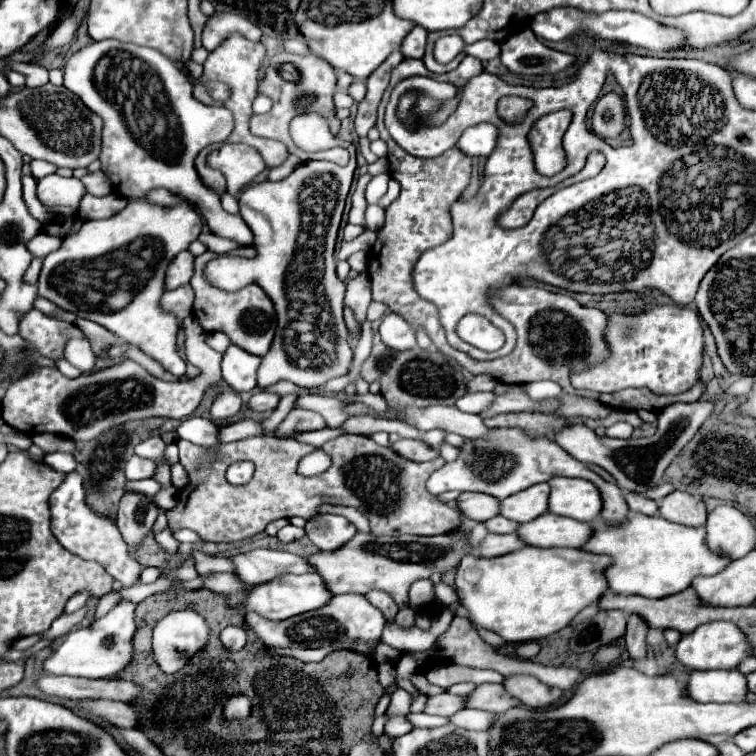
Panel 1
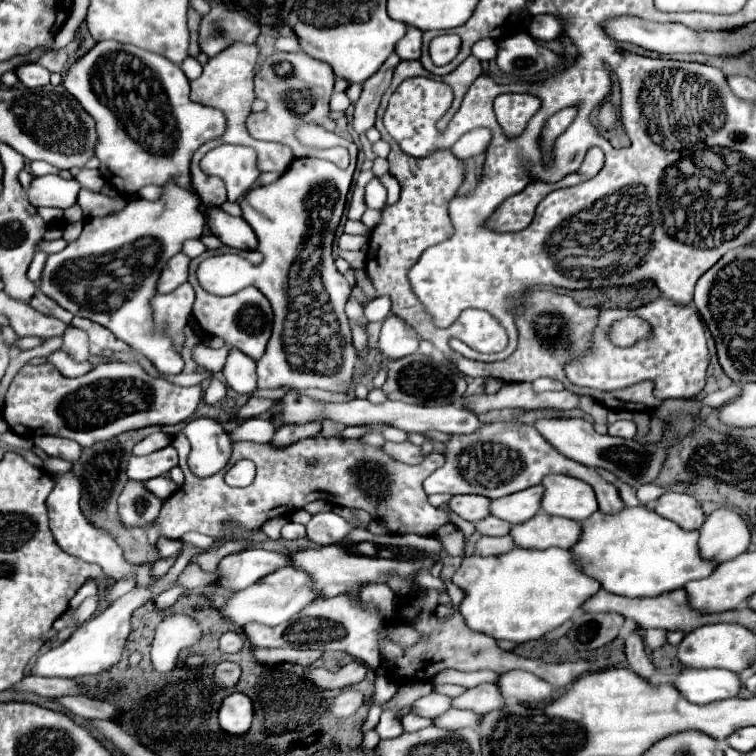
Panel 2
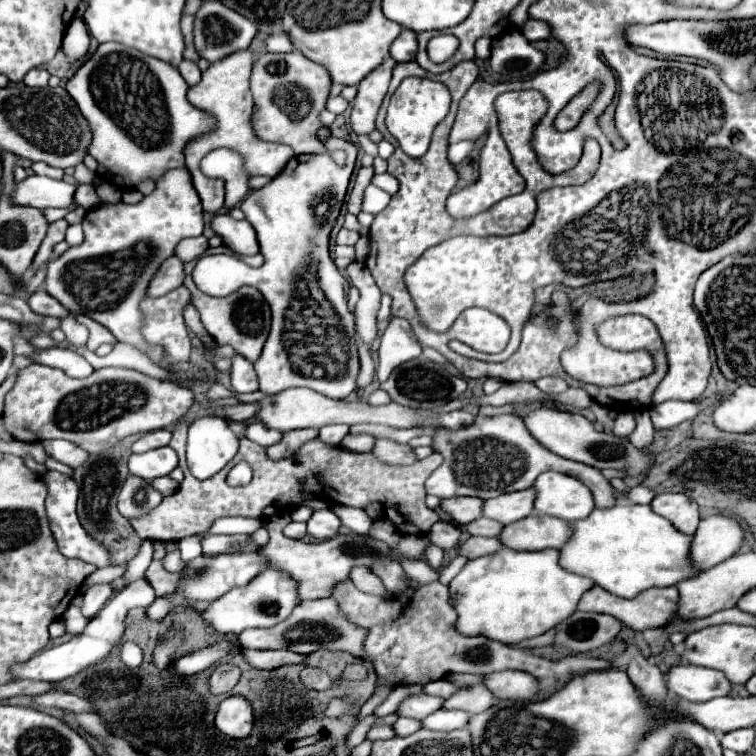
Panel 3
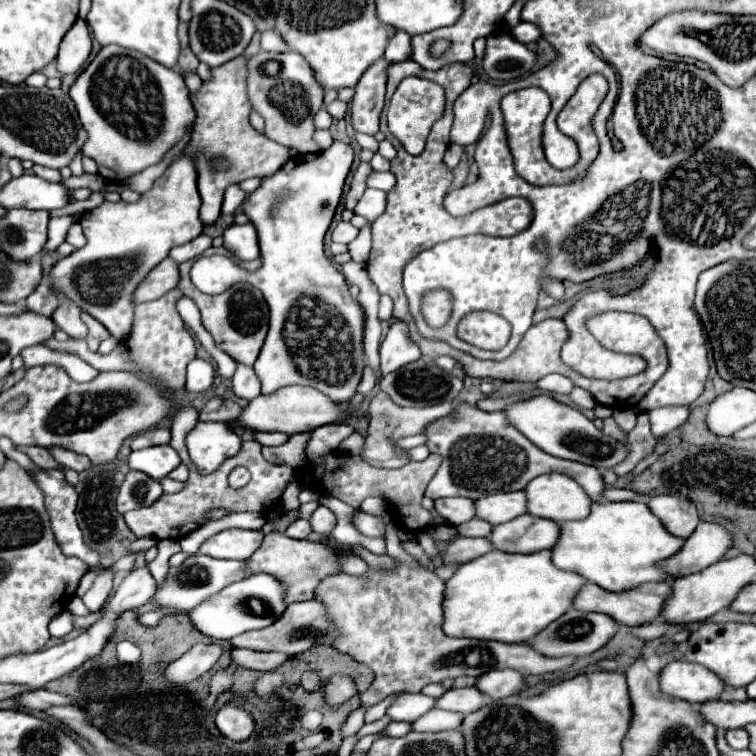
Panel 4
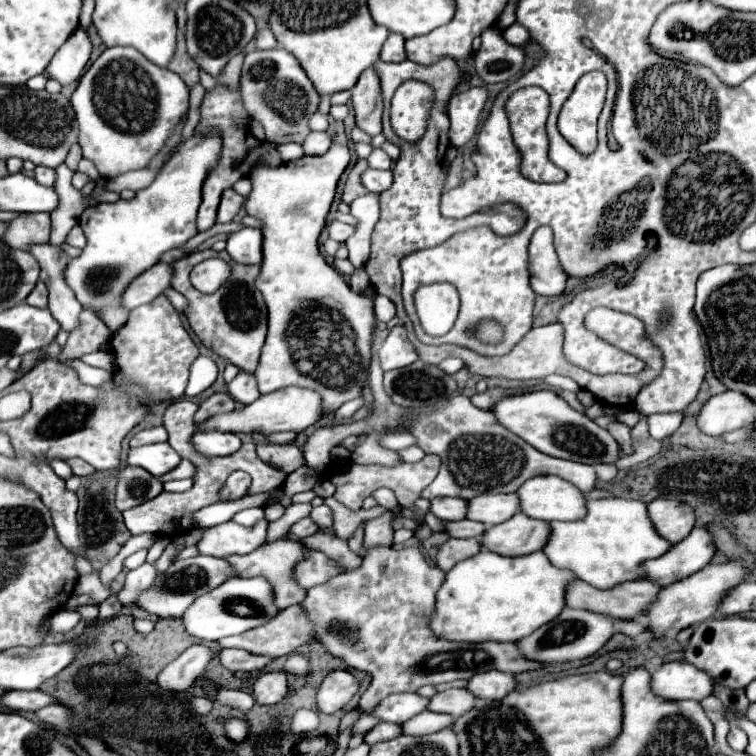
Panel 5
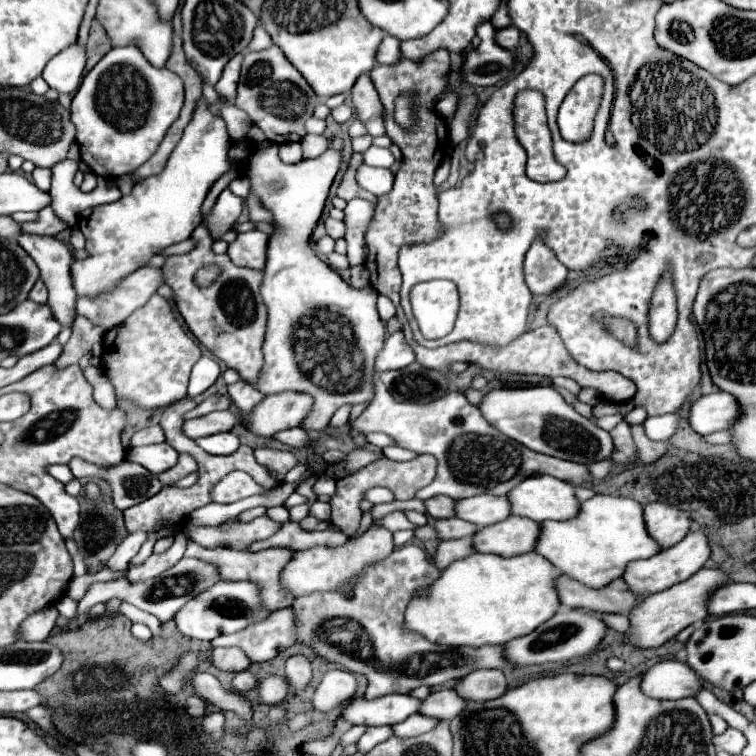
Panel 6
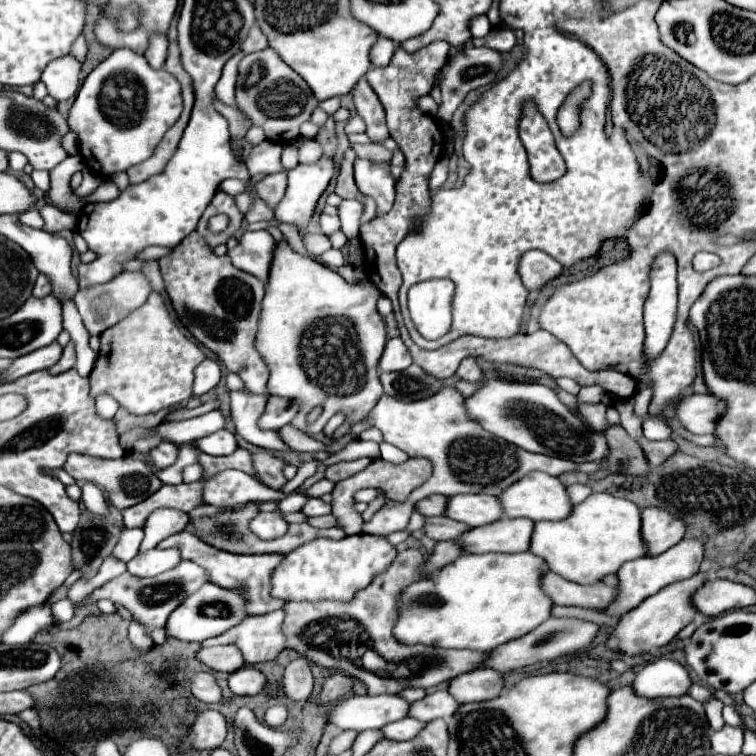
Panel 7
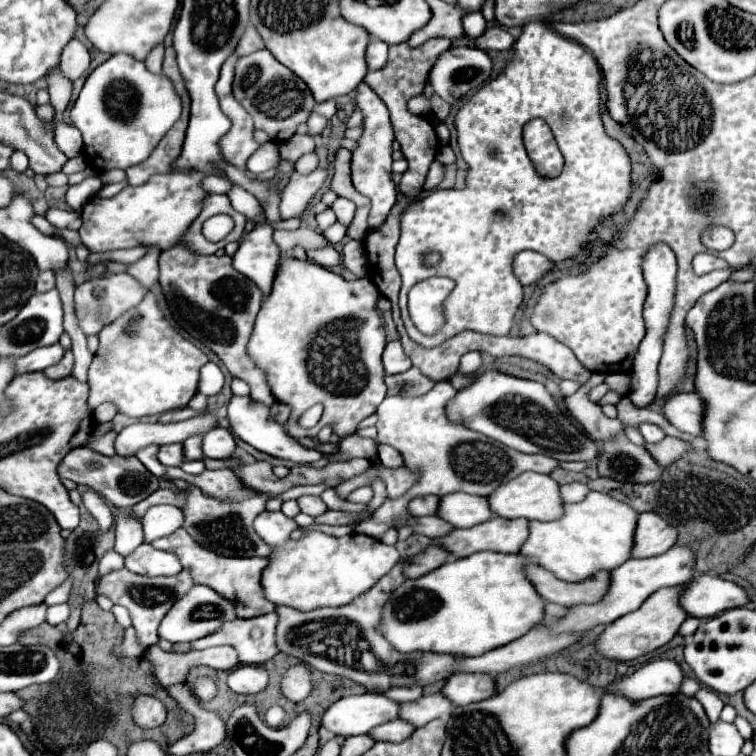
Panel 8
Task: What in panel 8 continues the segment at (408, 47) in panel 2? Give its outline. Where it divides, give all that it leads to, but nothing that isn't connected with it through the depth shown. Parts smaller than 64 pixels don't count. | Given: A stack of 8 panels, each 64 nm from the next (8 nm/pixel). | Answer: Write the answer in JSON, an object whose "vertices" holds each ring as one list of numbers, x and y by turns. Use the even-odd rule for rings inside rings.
{"vertices":[[372,40,368,50,366,50,366,62,370,70,378,70,384,68,388,60,388,44,382,40]]}

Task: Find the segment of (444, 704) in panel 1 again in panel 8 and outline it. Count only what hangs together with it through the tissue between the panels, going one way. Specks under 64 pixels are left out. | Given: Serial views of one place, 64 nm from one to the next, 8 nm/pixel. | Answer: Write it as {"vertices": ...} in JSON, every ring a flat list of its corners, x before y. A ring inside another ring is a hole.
{"vertices":[[366,692,362,696,346,696,334,702,322,716,322,726,334,734,356,736,368,734,374,726,396,720,400,702,384,694]]}

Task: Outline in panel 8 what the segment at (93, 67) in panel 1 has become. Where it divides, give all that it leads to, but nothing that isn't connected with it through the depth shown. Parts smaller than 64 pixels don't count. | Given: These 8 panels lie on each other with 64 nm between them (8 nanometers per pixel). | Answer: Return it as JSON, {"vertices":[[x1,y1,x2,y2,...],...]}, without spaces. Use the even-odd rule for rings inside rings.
{"vertices":[[112,54,88,78,70,110,70,122,82,132,86,162,94,170,126,170,144,162,162,136,180,118,182,100,164,74,152,74,130,54],[258,226,244,234,240,240,240,248,232,256,232,260,234,268,240,274,248,276,252,282,256,282,264,296,268,296,278,264,282,260,280,248,272,240,272,228]]}

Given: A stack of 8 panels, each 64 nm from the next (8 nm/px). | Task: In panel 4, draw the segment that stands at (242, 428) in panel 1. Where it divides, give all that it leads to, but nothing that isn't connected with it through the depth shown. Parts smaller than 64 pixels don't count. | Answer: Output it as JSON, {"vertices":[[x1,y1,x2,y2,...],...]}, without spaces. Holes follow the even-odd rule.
{"vertices":[[254,432,254,440,260,442,262,446,276,446,286,442,288,434,278,434,278,432]]}

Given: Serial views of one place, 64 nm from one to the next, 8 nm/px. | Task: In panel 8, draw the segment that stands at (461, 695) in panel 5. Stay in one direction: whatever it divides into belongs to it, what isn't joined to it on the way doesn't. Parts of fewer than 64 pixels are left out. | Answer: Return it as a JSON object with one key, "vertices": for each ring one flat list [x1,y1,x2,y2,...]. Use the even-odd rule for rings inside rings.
{"vertices":[[436,692,430,696,422,696,414,702,402,704,400,718,406,722,412,722,416,728,420,728,420,726,426,726,430,720,450,714,452,710,454,710,454,704,444,694]]}

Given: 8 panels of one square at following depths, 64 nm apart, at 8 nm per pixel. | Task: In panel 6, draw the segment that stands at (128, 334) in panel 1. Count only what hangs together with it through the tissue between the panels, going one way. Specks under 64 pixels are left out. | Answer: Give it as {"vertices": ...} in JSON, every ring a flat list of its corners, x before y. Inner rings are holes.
{"vertices":[[200,104,160,174,138,182,132,194,122,196,118,202,102,204,82,214,78,224,86,236,88,258,74,260,70,266,72,284,80,298,112,292,122,278,144,268,160,250,192,236,200,222,200,206,214,178,230,170,228,140,226,122,212,116,206,104]]}

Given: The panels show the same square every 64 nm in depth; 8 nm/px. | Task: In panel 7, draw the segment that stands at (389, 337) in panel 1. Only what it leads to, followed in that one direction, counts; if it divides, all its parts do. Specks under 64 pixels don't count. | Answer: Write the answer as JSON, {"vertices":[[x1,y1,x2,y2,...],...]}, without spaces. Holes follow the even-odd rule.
{"vertices":[[390,338,386,342,386,348,382,352,382,358,378,362,380,372,396,372,396,370,404,370,406,366,412,364,412,356,408,352,408,348,404,346,404,342,398,338]]}

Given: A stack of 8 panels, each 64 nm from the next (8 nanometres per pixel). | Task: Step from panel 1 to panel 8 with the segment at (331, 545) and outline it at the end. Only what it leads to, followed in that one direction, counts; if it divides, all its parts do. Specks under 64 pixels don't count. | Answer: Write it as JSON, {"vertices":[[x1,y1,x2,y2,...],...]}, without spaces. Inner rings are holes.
{"vertices":[[302,496,302,498,298,498,298,504,300,504,300,510,304,514,310,514,314,518,328,510,328,506,318,496]]}

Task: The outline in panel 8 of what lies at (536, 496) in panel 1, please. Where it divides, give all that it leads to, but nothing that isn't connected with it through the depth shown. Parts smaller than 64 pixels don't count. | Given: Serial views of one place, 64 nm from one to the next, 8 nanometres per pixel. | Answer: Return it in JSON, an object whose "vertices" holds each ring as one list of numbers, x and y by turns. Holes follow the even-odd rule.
{"vertices":[[458,492,458,494,442,496,438,516,446,518,446,522,450,524,458,524,458,522,480,522,482,524,494,518,494,512,490,510,488,498]]}

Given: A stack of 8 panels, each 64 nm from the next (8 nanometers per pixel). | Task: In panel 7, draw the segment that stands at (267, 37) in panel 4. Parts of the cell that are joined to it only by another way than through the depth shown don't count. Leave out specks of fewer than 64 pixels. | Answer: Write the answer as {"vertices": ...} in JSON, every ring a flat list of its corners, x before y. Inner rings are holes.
{"vertices":[[254,26,246,38,246,42,242,44,242,52,248,54,248,52,258,52,258,50,264,50,268,46,268,40,266,36,262,34,260,26]]}

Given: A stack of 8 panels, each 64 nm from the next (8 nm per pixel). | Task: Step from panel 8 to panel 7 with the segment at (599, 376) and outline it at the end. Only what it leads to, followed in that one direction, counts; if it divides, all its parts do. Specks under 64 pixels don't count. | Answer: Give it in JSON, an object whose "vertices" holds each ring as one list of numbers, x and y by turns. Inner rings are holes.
{"vertices":[[578,402,578,414,586,420,586,424,590,424,592,430,596,432,606,432,608,424,606,424,606,404,584,404]]}

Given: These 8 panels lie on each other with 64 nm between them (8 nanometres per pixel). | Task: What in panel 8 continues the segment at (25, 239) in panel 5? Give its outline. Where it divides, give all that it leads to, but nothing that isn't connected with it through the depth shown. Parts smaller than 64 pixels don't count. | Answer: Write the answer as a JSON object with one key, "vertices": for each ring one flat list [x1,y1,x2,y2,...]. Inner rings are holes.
{"vertices":[[48,208,46,210,46,220,56,226,56,228,70,228,70,230,78,230,82,224,82,218,78,212,74,210,58,210,58,208]]}

